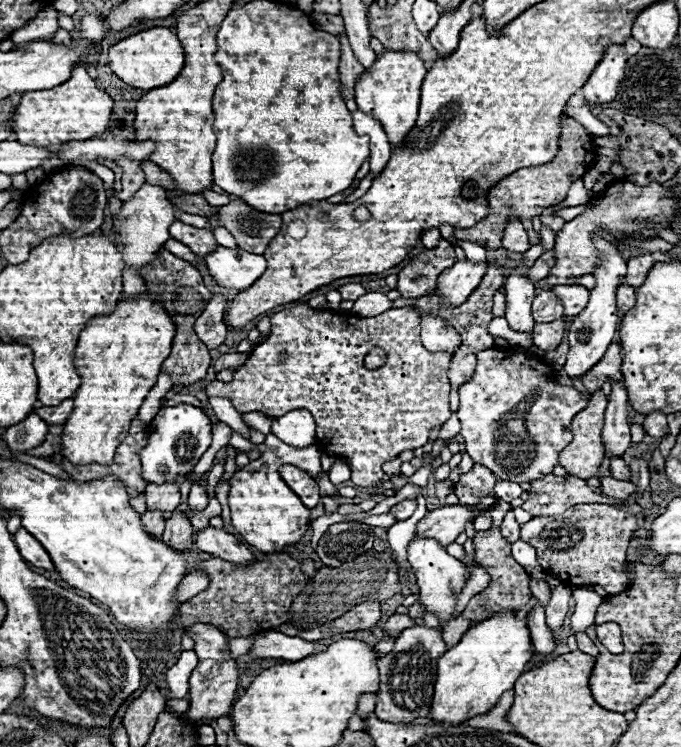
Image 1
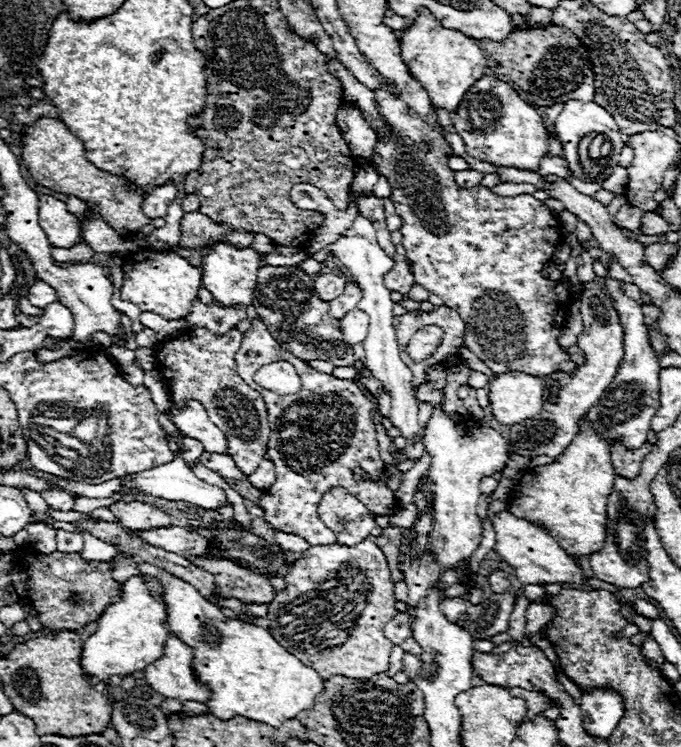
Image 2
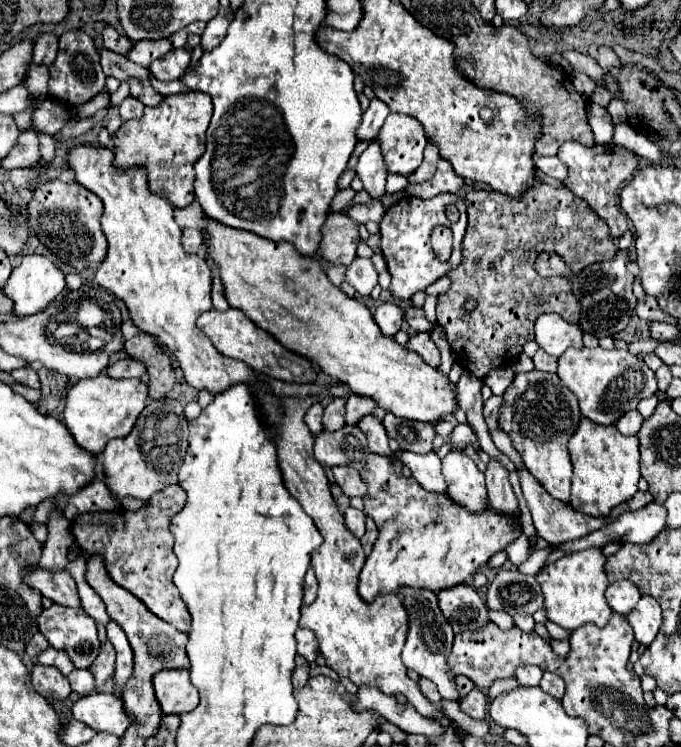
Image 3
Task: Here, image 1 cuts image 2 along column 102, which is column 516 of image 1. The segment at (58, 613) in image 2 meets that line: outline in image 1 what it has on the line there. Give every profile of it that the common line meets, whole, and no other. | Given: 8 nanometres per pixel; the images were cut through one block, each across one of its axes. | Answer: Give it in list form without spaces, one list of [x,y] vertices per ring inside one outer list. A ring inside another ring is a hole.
[[[492,526],[490,530],[486,532],[478,532],[474,536],[474,546],[476,546],[476,552],[474,552],[474,562],[482,564],[488,574],[492,576],[488,588],[484,592],[480,592],[478,596],[474,596],[474,600],[468,602],[466,610],[462,612],[464,618],[468,620],[476,620],[476,622],[482,622],[490,616],[494,616],[496,612],[500,610],[522,610],[524,604],[532,598],[532,592],[528,588],[528,582],[530,582],[530,576],[526,574],[526,570],[512,558],[510,554],[510,544],[504,540],[504,536],[500,534],[500,530],[496,526]]]

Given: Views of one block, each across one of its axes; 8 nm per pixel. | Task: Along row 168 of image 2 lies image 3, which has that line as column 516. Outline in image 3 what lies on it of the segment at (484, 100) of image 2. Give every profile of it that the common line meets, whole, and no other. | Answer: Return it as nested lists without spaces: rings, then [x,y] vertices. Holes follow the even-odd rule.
[[[370,454],[368,458],[374,460],[368,460],[360,472],[362,482],[368,486],[364,512],[376,522],[380,534],[360,572],[358,594],[364,602],[374,602],[382,592],[396,594],[402,586],[440,592],[464,584],[492,554],[504,550],[522,532],[518,520],[504,520],[492,510],[472,516],[448,496],[424,492],[394,456]]]

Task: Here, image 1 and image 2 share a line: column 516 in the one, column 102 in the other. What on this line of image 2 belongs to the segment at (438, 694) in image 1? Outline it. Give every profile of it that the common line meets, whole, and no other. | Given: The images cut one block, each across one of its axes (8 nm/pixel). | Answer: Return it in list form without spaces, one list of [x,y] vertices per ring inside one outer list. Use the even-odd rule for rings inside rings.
[[[132,576],[122,584],[120,600],[112,606],[108,606],[100,620],[98,630],[86,640],[84,652],[82,652],[82,668],[90,676],[98,680],[108,680],[110,676],[126,676],[134,674],[138,670],[144,670],[148,664],[158,660],[164,650],[164,642],[168,638],[166,618],[168,610],[164,600],[156,600],[148,586],[148,576]]]

